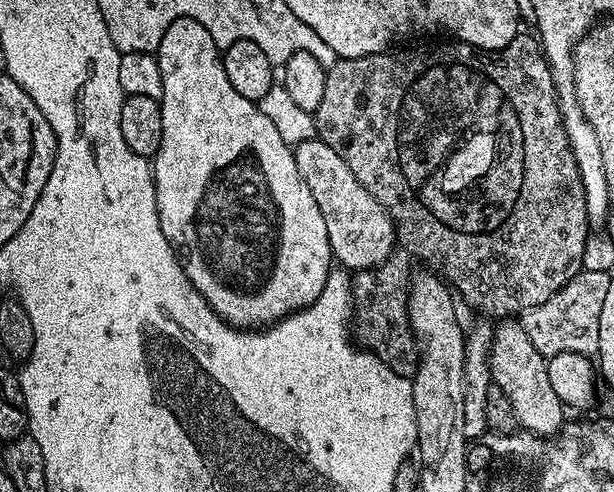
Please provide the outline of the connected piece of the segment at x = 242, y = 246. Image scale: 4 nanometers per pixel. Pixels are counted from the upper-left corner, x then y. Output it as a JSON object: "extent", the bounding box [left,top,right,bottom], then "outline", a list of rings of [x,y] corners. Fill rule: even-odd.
{"extent":[153,19,333,329],"outline":[[[178,19],[165,29],[165,37],[161,37],[157,58],[161,65],[161,149],[153,156],[153,174],[155,176],[155,200],[157,201],[157,217],[161,225],[161,233],[165,233],[165,241],[175,250],[179,263],[183,267],[185,277],[209,301],[211,308],[219,314],[219,318],[240,329],[262,329],[272,323],[278,323],[294,311],[308,307],[325,287],[327,274],[333,269],[333,256],[329,249],[329,233],[325,233],[325,217],[321,217],[321,209],[317,209],[317,201],[313,201],[313,193],[309,193],[309,185],[305,185],[305,177],[297,173],[297,161],[293,147],[287,144],[275,125],[259,103],[249,101],[249,97],[241,97],[229,77],[225,77],[225,65],[221,49],[213,41],[209,29],[201,25],[201,21]]]}

